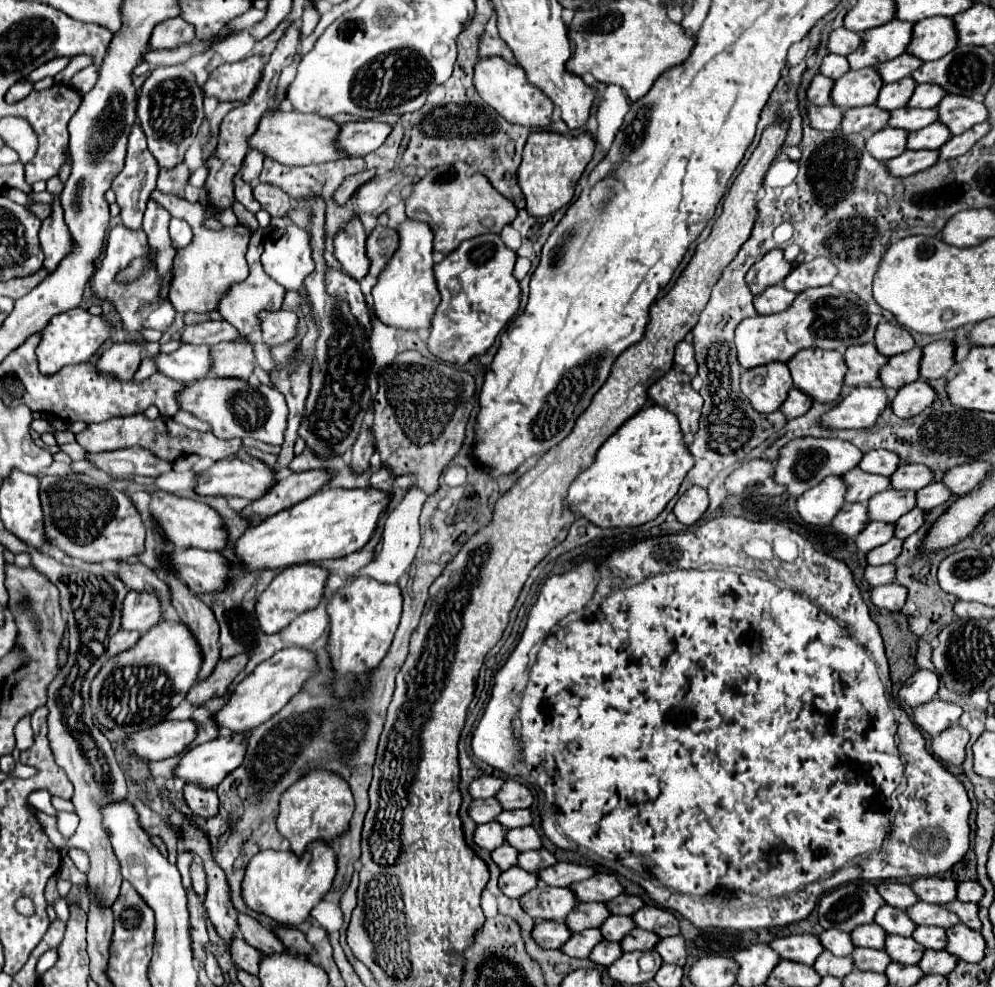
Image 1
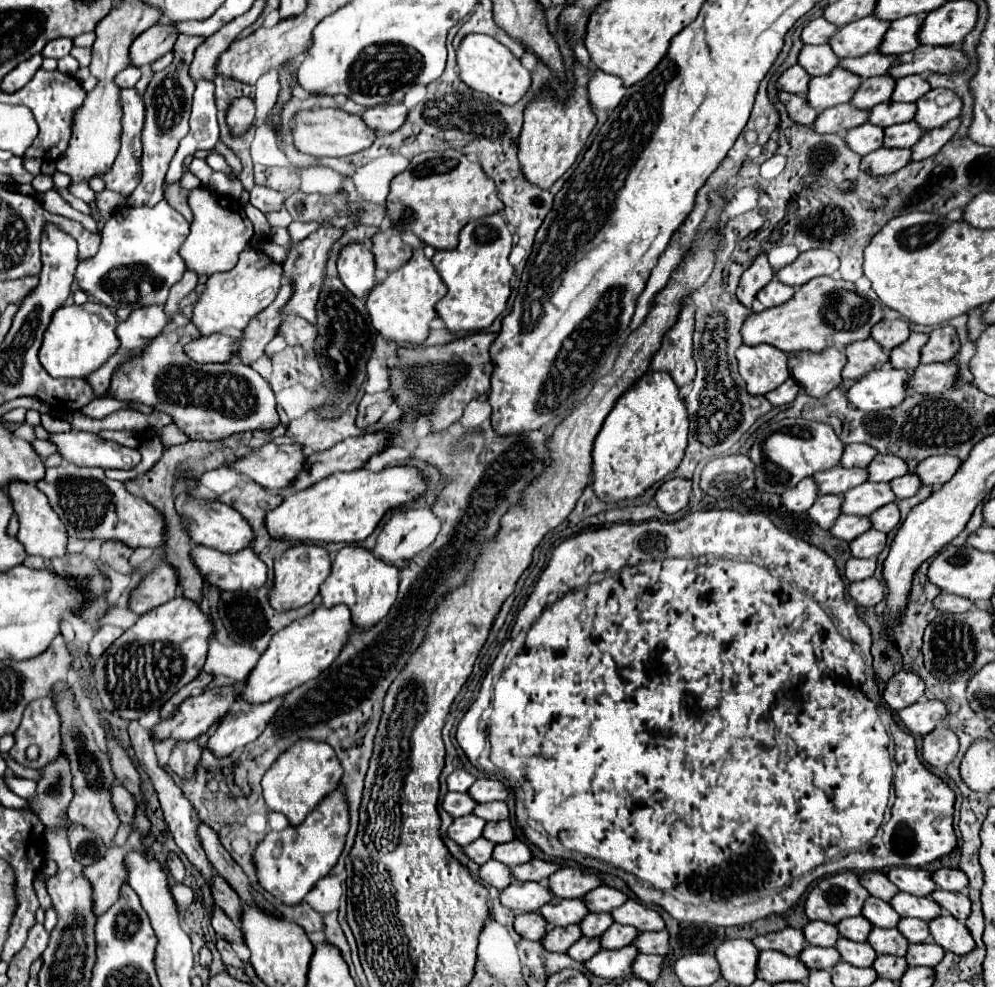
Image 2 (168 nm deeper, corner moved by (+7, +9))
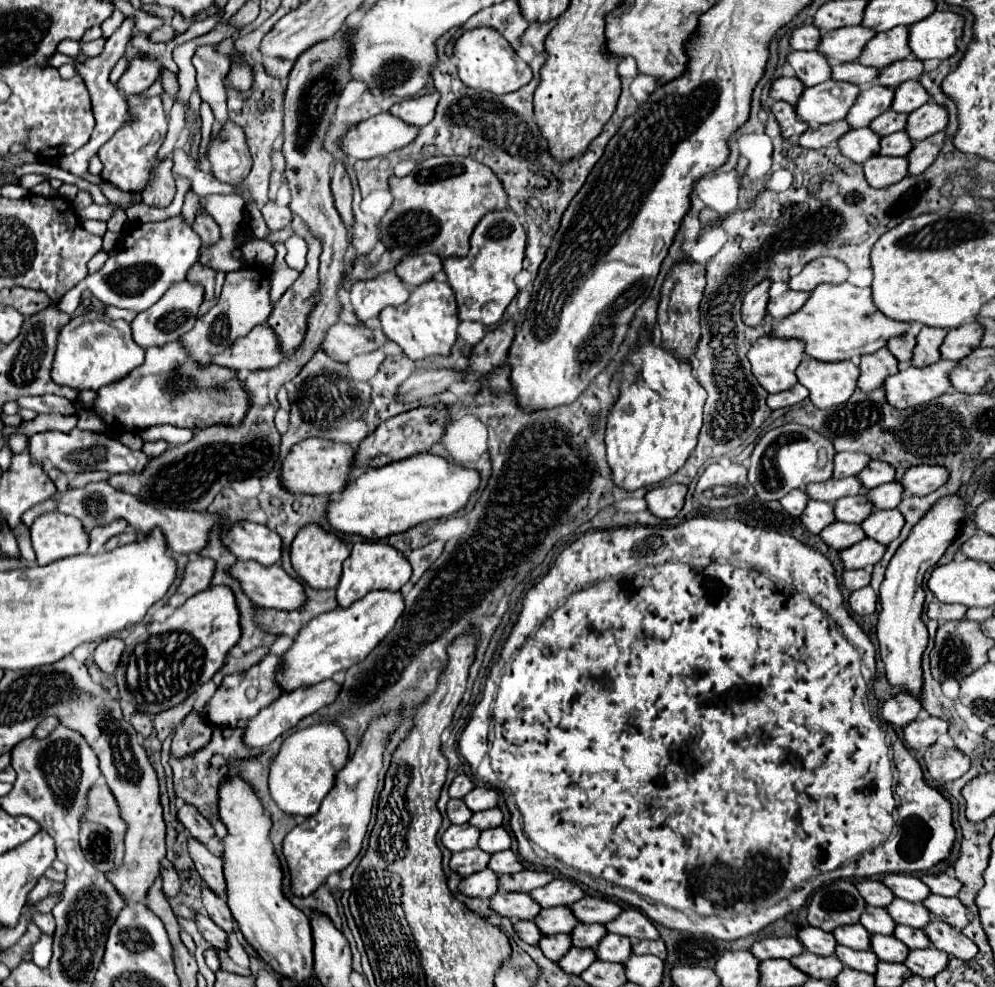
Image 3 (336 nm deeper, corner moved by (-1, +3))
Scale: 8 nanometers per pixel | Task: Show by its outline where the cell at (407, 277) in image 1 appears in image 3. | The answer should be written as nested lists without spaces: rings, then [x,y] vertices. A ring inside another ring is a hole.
[[[431,278],[419,284],[405,304],[387,306],[379,314],[383,332],[389,340],[397,342],[411,360],[423,360],[429,356],[447,356],[457,338],[457,304],[451,286],[441,278]]]

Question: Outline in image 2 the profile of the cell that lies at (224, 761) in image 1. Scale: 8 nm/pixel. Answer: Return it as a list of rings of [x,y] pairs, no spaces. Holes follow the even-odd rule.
[[[275,698],[273,702],[253,706],[249,702],[237,700],[209,738],[209,748],[213,754],[229,756],[237,748],[257,740],[261,730],[265,730],[265,726],[273,720],[273,714],[281,708],[281,702],[283,698]]]

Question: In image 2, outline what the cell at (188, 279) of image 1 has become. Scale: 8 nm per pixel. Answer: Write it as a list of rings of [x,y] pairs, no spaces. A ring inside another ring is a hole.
[[[199,186],[189,192],[189,206],[195,220],[191,222],[191,234],[179,250],[181,258],[187,264],[187,270],[197,272],[199,276],[211,276],[221,270],[231,270],[237,264],[241,250],[245,250],[253,236],[253,224],[245,216],[241,204],[231,196],[221,196],[211,192],[209,188]]]

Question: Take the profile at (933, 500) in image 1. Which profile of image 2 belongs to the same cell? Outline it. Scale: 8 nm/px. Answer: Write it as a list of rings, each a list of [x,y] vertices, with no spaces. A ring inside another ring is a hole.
[[[905,474],[901,478],[893,478],[893,482],[889,482],[893,494],[897,496],[897,500],[903,500],[903,498],[909,498],[913,496],[919,488],[921,488],[921,482],[917,480],[915,474]]]

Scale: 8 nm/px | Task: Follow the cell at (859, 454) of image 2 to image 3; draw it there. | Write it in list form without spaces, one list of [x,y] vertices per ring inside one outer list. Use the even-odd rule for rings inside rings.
[[[837,452],[835,456],[835,478],[845,478],[845,476],[857,476],[861,468],[867,468],[871,462],[871,456],[861,454],[861,452]]]

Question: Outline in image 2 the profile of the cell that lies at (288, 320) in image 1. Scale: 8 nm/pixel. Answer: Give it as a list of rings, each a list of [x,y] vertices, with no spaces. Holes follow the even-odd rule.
[[[295,318],[289,322],[283,322],[279,328],[279,334],[283,336],[283,340],[289,346],[297,346],[297,344],[305,344],[305,342],[313,342],[317,338],[317,328],[315,324],[303,320],[303,318]]]

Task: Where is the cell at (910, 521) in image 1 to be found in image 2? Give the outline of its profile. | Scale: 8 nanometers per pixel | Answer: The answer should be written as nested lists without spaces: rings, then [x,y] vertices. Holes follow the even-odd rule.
[[[889,502],[889,504],[881,506],[879,510],[875,510],[873,514],[869,514],[869,520],[875,530],[889,534],[899,524],[899,508],[895,502]]]

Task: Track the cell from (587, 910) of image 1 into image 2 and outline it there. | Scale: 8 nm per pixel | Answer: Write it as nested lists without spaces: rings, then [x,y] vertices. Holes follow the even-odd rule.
[[[551,898],[549,904],[541,906],[539,914],[545,918],[549,928],[569,926],[569,924],[579,924],[581,918],[587,916],[587,906],[581,898],[577,898],[577,900]]]

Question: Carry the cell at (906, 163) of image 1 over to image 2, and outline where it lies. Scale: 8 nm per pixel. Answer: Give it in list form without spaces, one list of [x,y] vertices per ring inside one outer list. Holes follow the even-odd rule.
[[[879,148],[861,158],[861,170],[873,176],[885,176],[901,170],[911,158],[907,148]]]

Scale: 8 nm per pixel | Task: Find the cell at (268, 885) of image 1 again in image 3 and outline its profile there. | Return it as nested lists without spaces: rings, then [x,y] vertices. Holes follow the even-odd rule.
[[[389,714],[373,720],[365,732],[357,752],[345,768],[337,774],[333,790],[323,800],[317,814],[307,818],[303,824],[295,826],[283,840],[283,856],[291,874],[291,892],[299,898],[311,896],[333,872],[347,868],[359,854],[367,824],[371,818],[373,796],[377,790],[377,774],[383,766],[383,748],[397,726],[397,714]]]

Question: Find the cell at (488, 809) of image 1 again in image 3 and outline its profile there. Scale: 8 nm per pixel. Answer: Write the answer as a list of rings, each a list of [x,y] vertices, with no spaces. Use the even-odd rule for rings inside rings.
[[[449,800],[447,816],[449,816],[451,824],[465,824],[471,820],[473,812],[467,808],[467,804],[463,800]]]

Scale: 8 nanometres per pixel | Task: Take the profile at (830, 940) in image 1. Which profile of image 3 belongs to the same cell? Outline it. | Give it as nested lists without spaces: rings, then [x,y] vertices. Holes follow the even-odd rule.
[[[813,926],[799,930],[799,940],[809,952],[817,956],[831,956],[837,946],[837,940],[831,932],[823,932],[821,928],[813,928]]]

